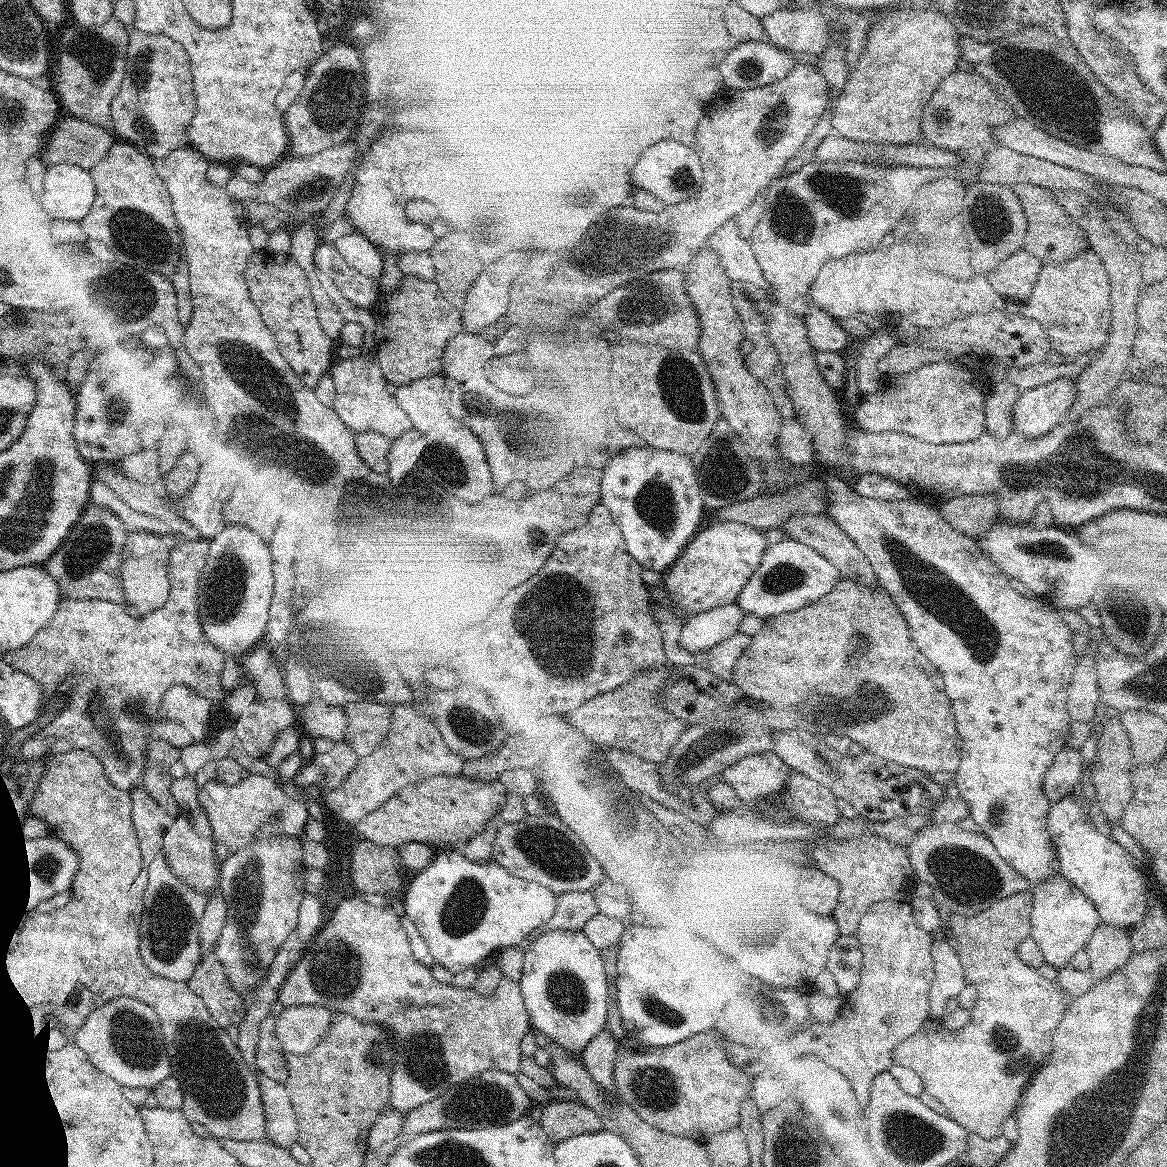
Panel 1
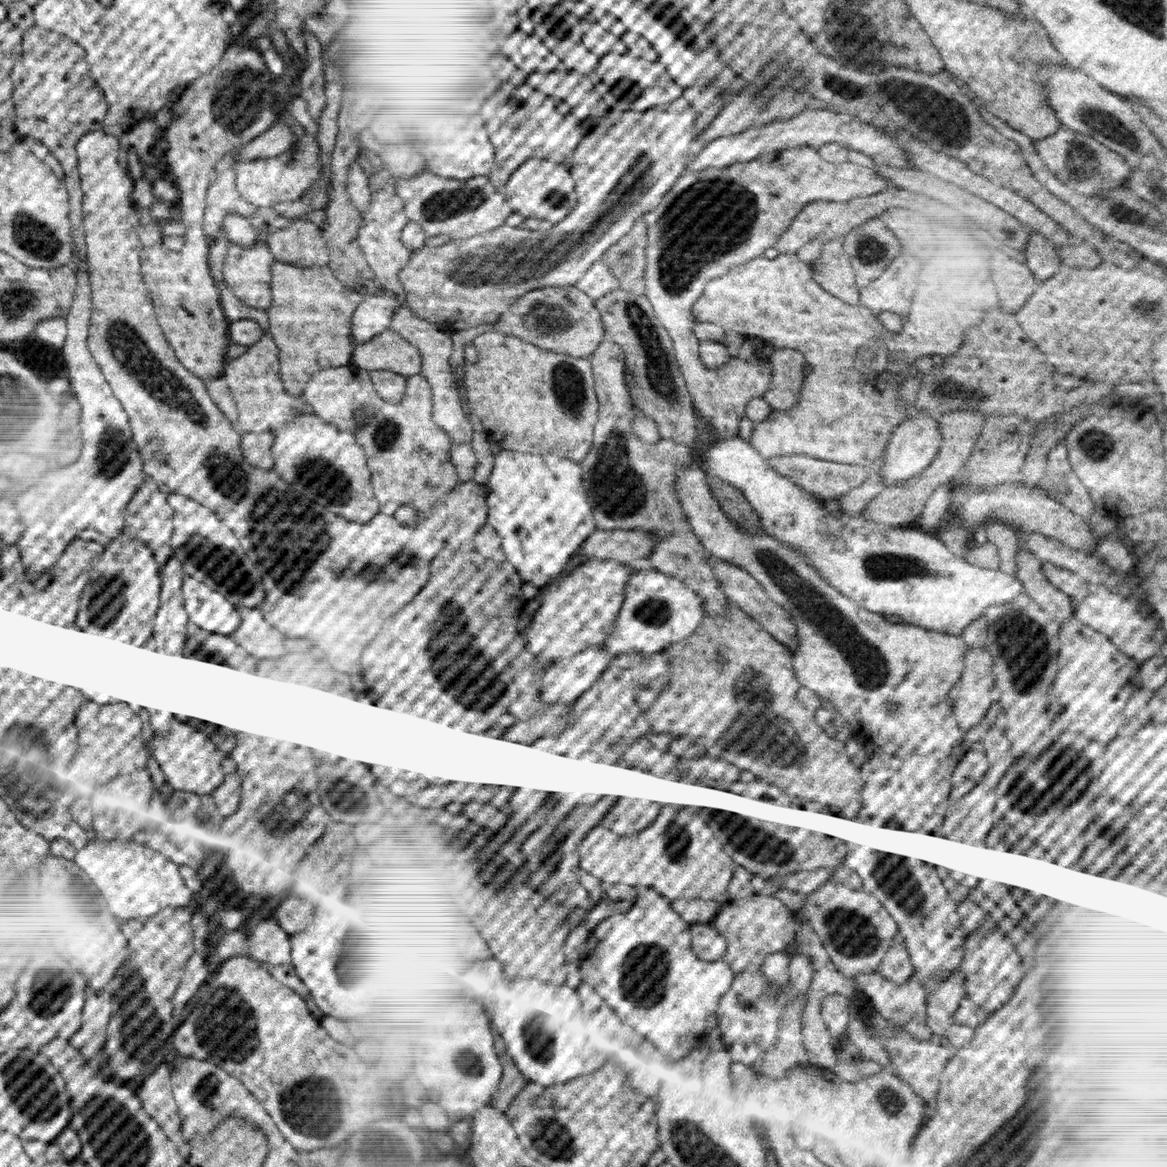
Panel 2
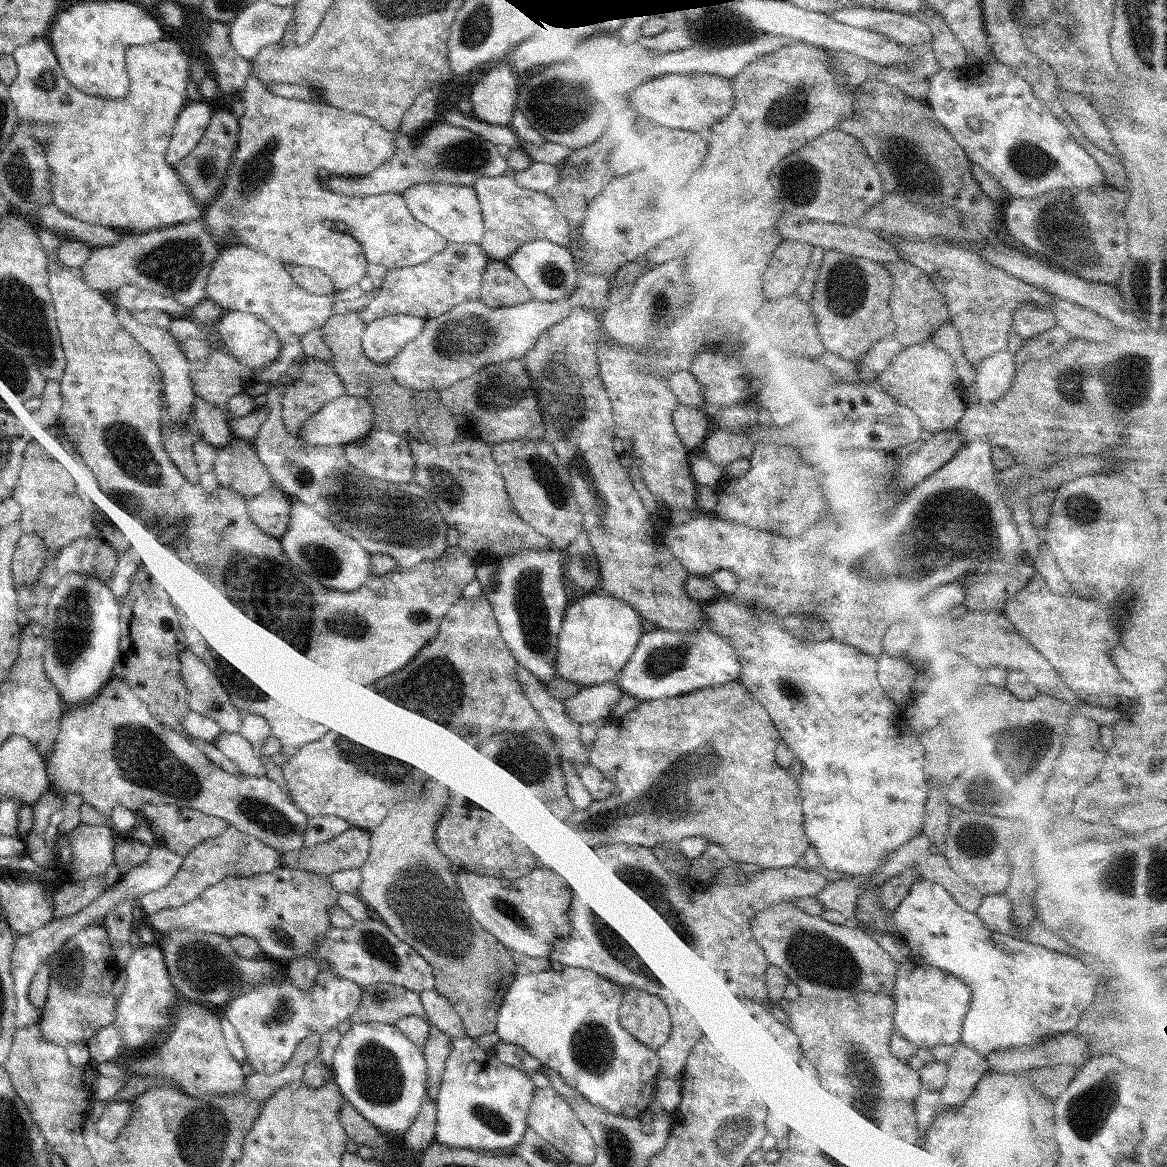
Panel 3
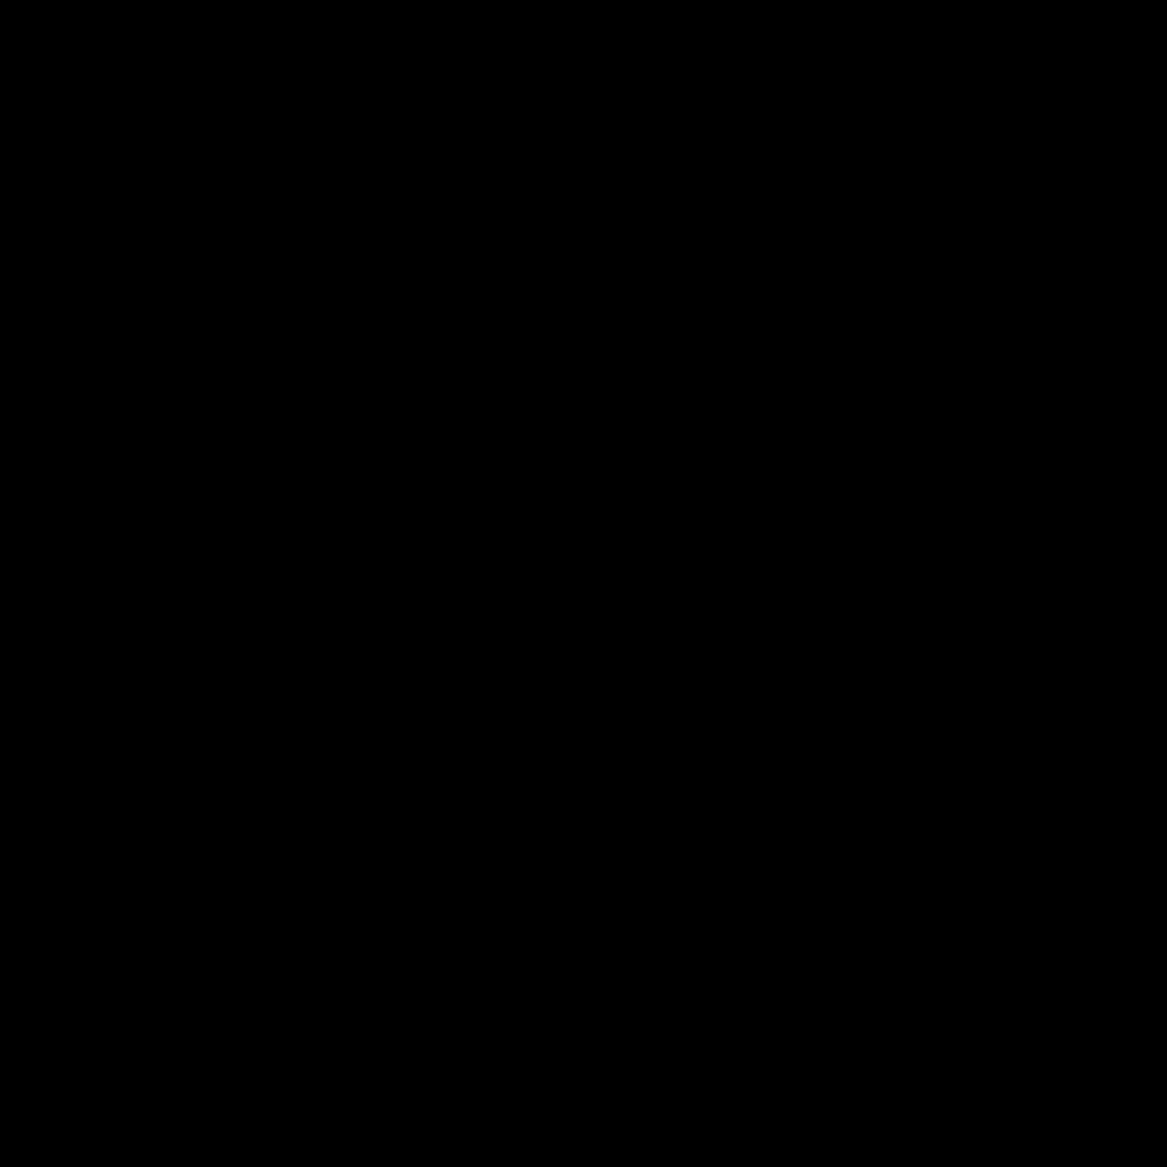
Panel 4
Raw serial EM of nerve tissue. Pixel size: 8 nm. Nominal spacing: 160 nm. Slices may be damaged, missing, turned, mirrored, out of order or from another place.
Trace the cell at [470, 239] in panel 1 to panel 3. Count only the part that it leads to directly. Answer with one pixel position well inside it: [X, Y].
[418, 415]

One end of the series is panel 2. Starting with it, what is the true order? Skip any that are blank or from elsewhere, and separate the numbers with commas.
2, 1, 3

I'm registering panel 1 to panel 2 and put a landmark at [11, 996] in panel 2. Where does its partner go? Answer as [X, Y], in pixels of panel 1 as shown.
[126, 940]

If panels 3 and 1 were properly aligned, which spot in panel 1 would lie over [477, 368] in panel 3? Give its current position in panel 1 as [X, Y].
[605, 283]

